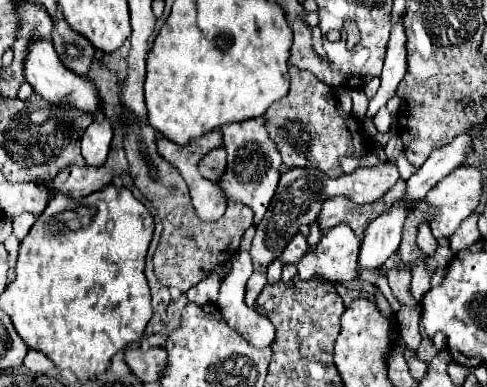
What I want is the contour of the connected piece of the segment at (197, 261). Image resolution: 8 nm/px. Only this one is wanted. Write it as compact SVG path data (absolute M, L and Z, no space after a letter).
M132 123L128 129L130 131L126 131L124 147L130 161L130 177L134 179L134 185L142 191L142 195L158 211L158 217L164 225L162 239L154 253L156 277L166 287L178 287L180 291L186 291L192 285L200 283L214 269L216 263L226 263L236 255L244 231L252 225L254 213L250 209L232 209L238 207L238 203L228 201L228 209L218 221L200 221L190 203L186 181L174 165L158 155L156 131L148 123Z

